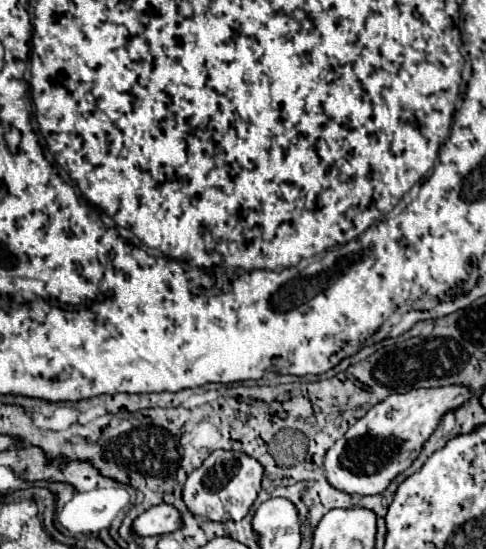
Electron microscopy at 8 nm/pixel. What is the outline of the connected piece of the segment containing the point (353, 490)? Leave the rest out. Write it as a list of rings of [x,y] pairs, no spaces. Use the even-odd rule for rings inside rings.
[[[460,385],[438,389],[414,389],[404,395],[390,395],[382,403],[374,405],[362,419],[358,419],[342,439],[338,439],[324,457],[326,481],[350,495],[378,495],[388,483],[408,469],[418,457],[424,441],[434,433],[440,417],[464,401],[470,391]]]

